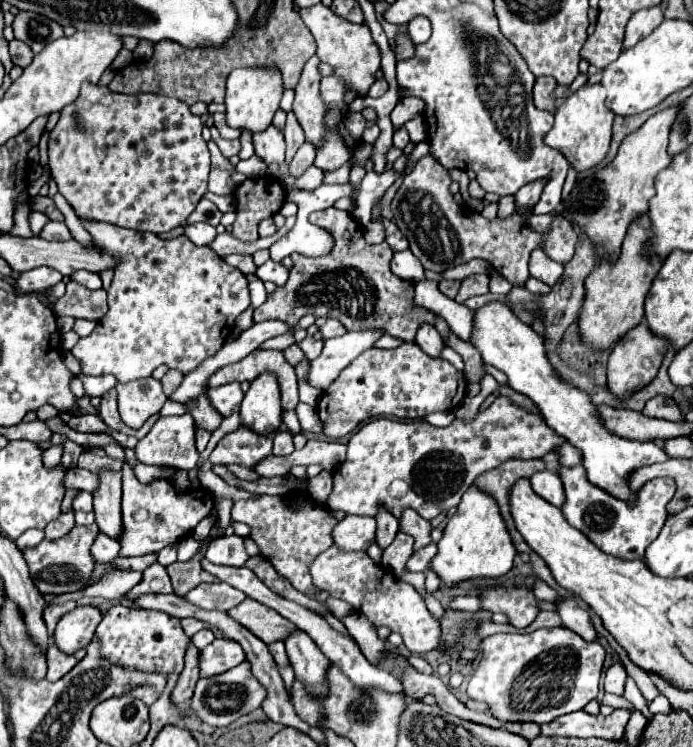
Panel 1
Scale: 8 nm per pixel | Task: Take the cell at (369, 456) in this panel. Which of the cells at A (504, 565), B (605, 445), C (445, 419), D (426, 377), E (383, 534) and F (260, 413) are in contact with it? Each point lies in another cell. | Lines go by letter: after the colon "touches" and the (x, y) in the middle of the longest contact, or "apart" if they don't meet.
A: touches (463, 495)
B: touches (553, 429)
C: touches (438, 425)
D: touches (393, 418)
E: touches (386, 509)
F: apart

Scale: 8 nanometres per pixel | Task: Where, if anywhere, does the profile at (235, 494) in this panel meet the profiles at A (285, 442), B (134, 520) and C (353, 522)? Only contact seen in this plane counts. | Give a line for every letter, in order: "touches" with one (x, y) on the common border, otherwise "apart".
A: apart
B: touches (208, 492)
C: apart

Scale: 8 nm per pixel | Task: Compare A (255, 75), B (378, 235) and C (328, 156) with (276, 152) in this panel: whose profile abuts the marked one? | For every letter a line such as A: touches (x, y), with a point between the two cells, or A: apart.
A: touches (262, 131)
B: apart
C: apart

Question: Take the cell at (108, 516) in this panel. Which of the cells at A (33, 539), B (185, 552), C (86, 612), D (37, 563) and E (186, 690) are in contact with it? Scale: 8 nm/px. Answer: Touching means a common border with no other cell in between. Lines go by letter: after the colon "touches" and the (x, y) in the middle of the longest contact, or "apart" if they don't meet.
A: apart
B: apart
C: apart
D: touches (97, 526)
E: apart

